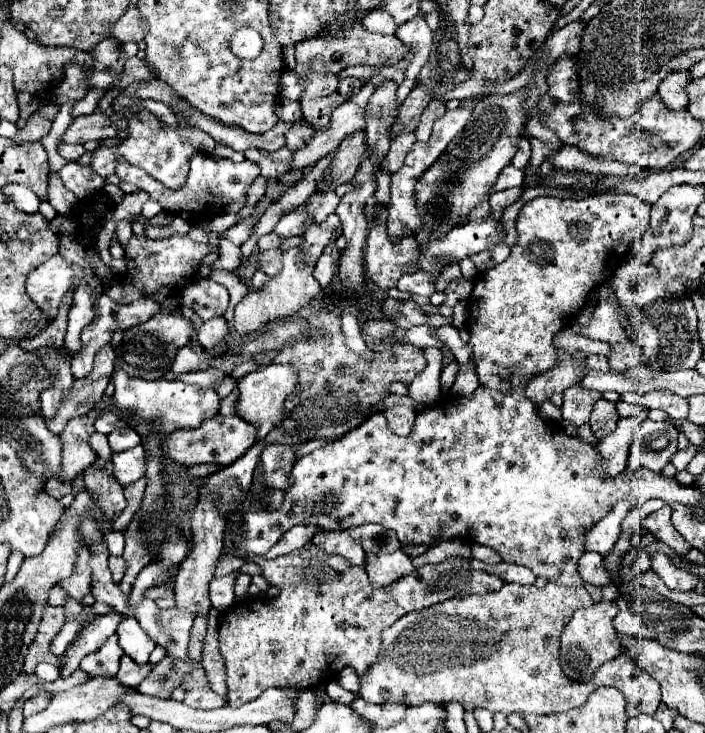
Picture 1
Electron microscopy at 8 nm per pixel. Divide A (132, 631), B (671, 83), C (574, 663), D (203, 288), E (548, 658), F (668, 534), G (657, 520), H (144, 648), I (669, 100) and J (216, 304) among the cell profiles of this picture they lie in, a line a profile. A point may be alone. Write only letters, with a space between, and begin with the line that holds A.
A H
B I
C
D J
E
F G

